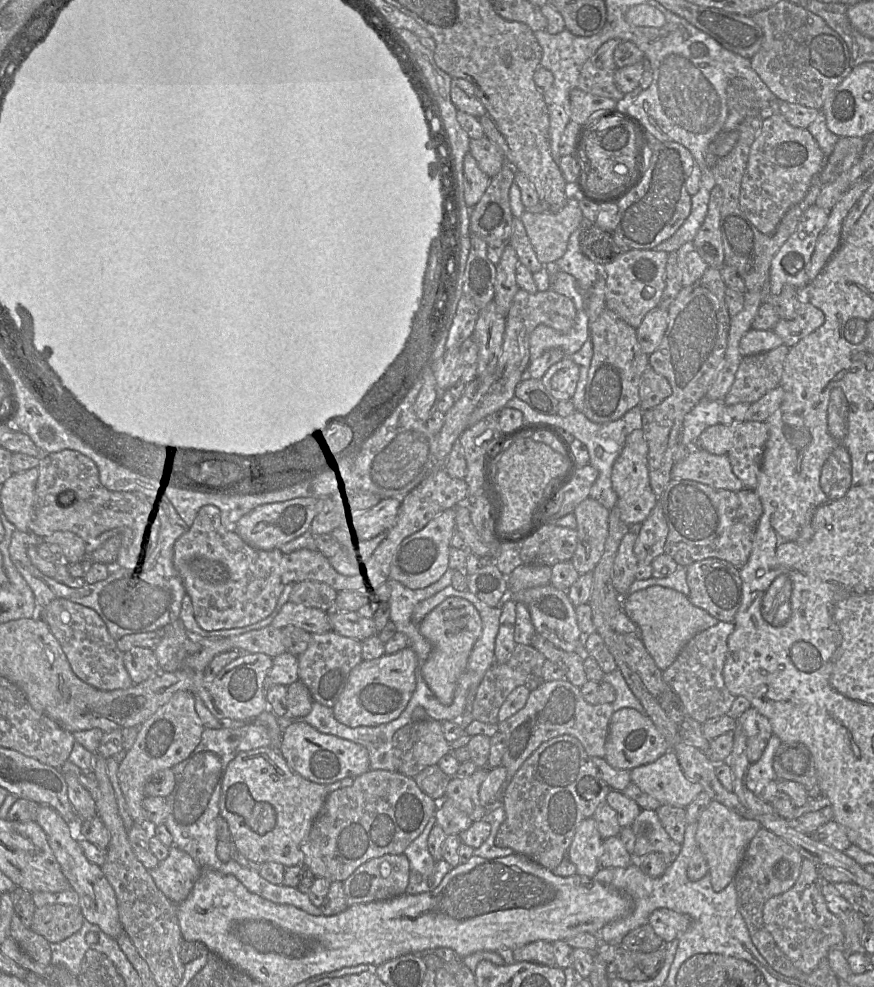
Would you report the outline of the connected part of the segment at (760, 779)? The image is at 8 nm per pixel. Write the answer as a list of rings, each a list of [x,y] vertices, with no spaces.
[[[773,733],[760,759],[751,763],[748,767],[746,786],[757,797],[761,795],[763,789],[771,780],[776,779],[773,757],[781,743],[779,737]]]

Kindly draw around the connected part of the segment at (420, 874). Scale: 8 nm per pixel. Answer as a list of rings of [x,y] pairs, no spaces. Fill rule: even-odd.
[[[435,816],[425,826],[423,832],[405,849],[404,855],[409,860],[410,872],[417,872],[415,886],[422,879],[433,882],[436,862],[428,851],[427,841],[432,828],[436,825]]]

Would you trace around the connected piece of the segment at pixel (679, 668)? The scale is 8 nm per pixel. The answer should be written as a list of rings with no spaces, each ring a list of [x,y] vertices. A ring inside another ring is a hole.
[[[719,621],[699,632],[687,642],[676,660],[662,672],[664,681],[679,696],[689,715],[701,724],[710,718],[730,713],[736,697],[728,691],[723,678],[728,637],[733,630],[734,622]]]

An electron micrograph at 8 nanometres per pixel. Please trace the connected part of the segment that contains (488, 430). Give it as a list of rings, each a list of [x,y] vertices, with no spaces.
[[[494,413],[483,418],[467,427],[459,437],[467,463],[467,474],[464,478],[467,484],[467,499],[484,495],[484,455],[489,445],[502,433],[498,417],[499,414]]]

